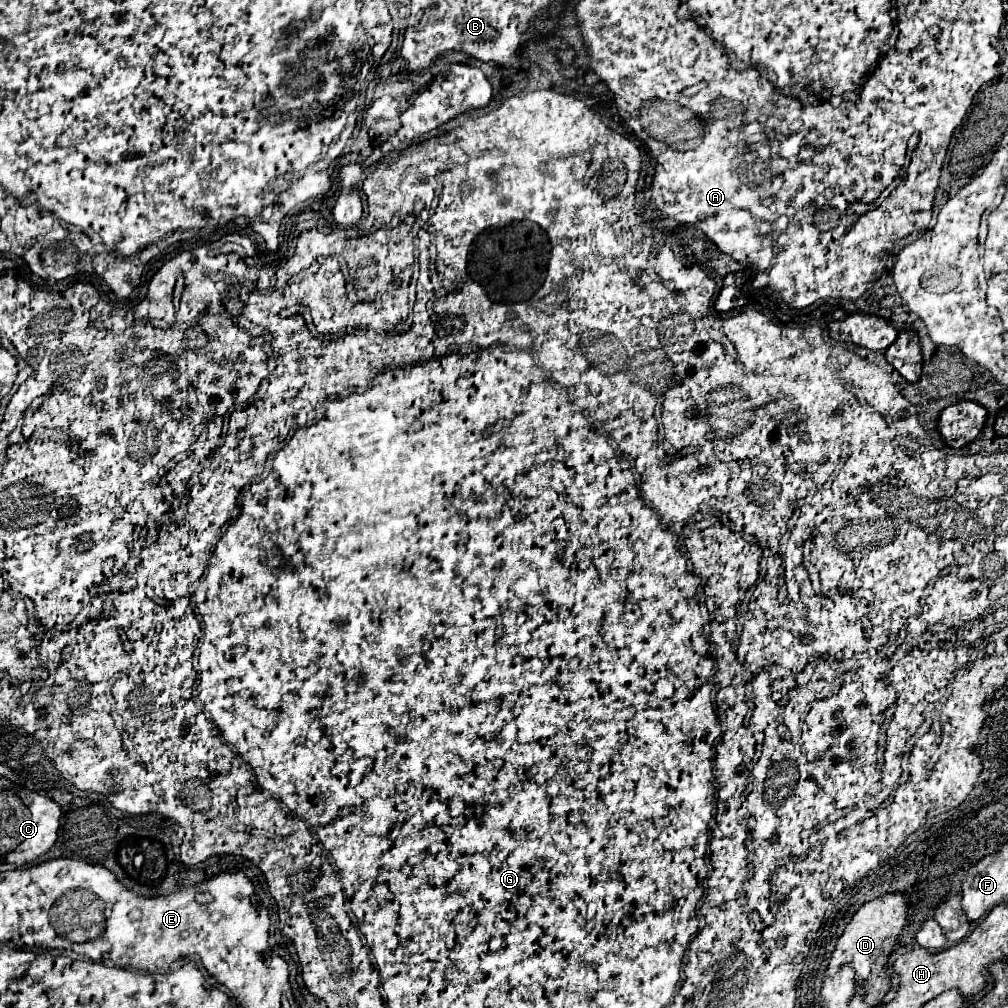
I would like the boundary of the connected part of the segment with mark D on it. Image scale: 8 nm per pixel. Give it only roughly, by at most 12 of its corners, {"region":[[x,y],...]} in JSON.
{"region":[[897,892],[865,902],[837,940],[825,978],[851,964],[863,1002],[889,990],[885,966],[907,924]]}

